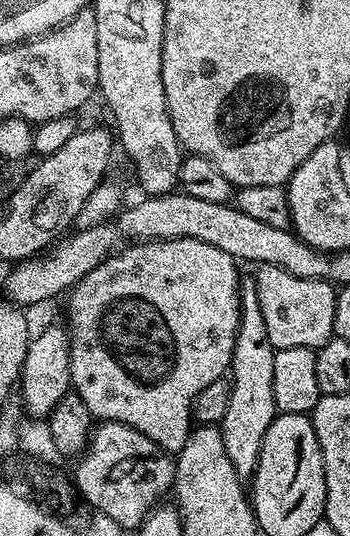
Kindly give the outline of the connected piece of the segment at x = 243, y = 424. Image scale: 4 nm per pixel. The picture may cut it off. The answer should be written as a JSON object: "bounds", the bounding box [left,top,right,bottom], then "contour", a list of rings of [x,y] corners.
{"bounds":[218,282,278,481],"contour":[[[241,282],[240,324],[236,330],[236,344],[230,368],[232,392],[229,394],[225,415],[218,424],[222,433],[222,445],[226,445],[226,457],[230,457],[230,465],[234,465],[241,481],[251,480],[256,472],[266,429],[270,429],[278,414],[274,401],[276,353],[276,348],[270,345],[270,337],[266,337],[266,321],[262,321],[262,308],[258,305],[255,282]]]}

